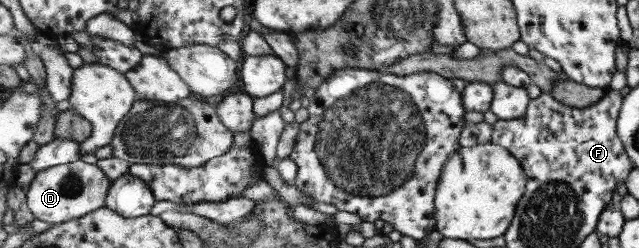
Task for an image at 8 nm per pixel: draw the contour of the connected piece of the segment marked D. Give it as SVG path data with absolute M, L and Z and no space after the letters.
M80 160L36 173L27 189L27 200L29 208L37 219L54 225L82 218L102 209L106 206L106 197L112 186L113 180L97 163Z

